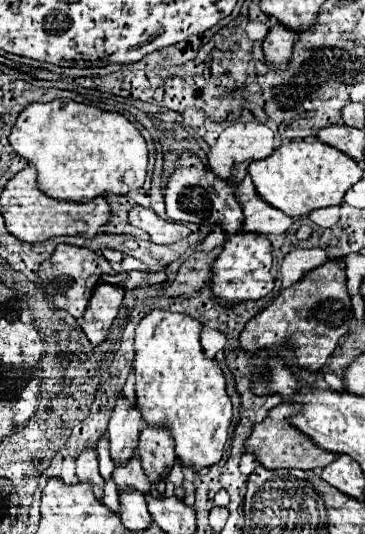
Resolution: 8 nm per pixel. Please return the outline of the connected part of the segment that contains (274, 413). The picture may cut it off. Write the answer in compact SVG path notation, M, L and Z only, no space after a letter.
M281 403L275 409L271 409L269 415L261 423L257 423L253 427L253 433L245 441L245 449L249 453L253 453L263 467L267 467L267 469L291 469L291 467L323 469L337 459L335 453L331 453L327 449L319 449L319 445L315 445L305 433L297 431L291 425L291 421L289 421L291 415L299 413L301 409L303 409L303 405L299 405L299 403Z

